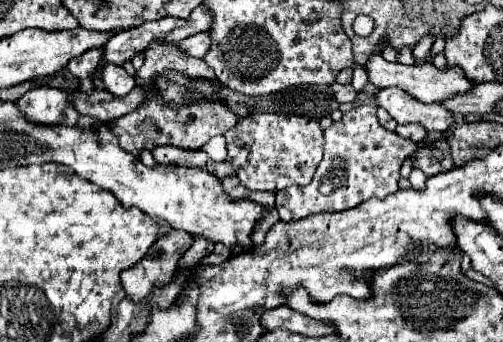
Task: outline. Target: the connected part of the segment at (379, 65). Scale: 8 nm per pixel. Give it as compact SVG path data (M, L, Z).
M374 53L370 55L370 59L366 61L364 65L366 73L368 73L368 81L374 85L374 87L400 87L402 91L410 93L414 99L422 101L422 103L436 103L436 101L442 101L446 97L452 97L456 93L466 93L474 83L470 83L462 69L458 67L446 67L444 71L436 69L432 63L422 63L422 65L400 65L400 63L388 63L382 55Z

